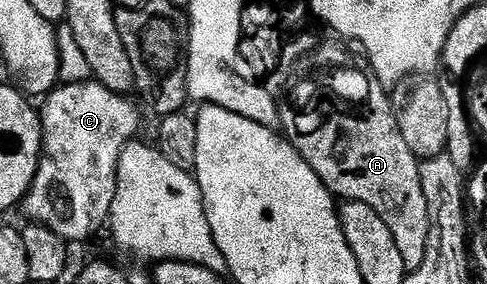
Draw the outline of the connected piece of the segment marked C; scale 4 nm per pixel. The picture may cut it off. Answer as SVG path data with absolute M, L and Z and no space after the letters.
M95 80L58 85L44 99L45 107L39 110L41 163L23 199L30 223L51 228L66 244L85 242L108 223L119 156L141 126L141 114L129 101L133 100L103 88Z

